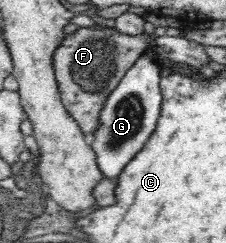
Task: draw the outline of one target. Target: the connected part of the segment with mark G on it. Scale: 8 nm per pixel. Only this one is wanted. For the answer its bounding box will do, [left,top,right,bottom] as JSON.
[88,51,162,177]

